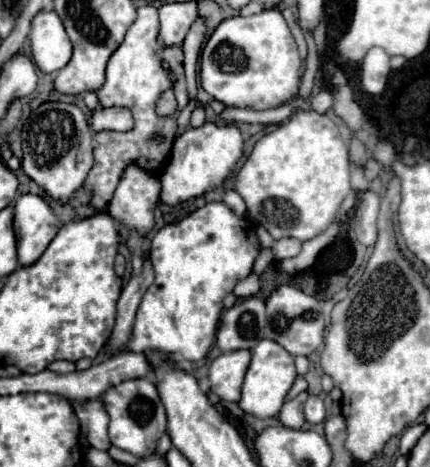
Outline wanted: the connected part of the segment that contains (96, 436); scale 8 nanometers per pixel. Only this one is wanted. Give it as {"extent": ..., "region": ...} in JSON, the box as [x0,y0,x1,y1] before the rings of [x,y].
{"extent":[73,401,111,451],"region":[[[87,401],[85,405],[75,405],[73,409],[79,417],[81,427],[87,431],[87,443],[91,447],[99,447],[103,451],[107,451],[111,447],[109,443],[109,435],[107,435],[107,425],[109,425],[109,417],[105,413],[103,403],[97,401]]]}

